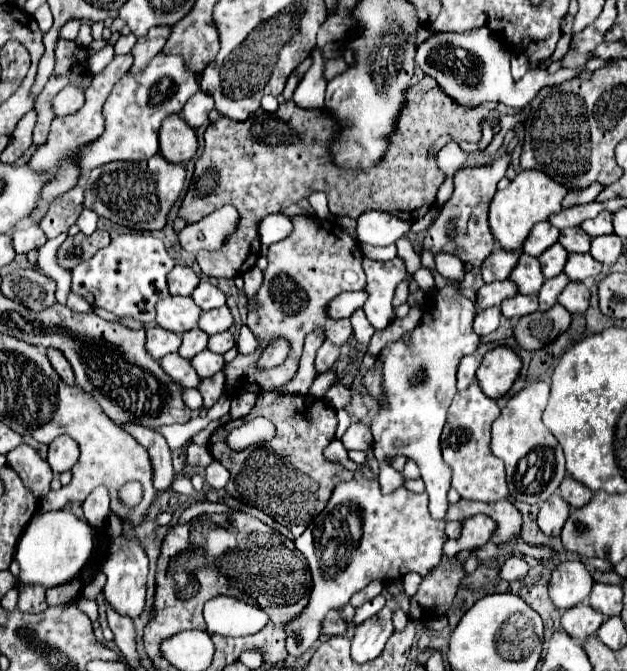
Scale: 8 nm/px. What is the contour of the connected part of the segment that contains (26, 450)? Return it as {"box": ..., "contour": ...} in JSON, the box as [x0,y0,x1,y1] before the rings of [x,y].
{"box":[7,444,53,498],"contour":[[[19,444],[15,450],[7,454],[7,464],[21,474],[25,486],[33,490],[35,496],[43,498],[49,492],[53,472],[35,448],[31,448],[29,444]]]}

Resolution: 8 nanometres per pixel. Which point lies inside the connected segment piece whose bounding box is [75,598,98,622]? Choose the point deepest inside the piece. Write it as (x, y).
(88, 606)

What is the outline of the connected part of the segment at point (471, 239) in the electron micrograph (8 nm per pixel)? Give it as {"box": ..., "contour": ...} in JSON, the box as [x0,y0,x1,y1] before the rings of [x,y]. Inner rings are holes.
{"box":[421,154,511,268],"contour":[[[503,154],[493,164],[463,168],[463,170],[459,170],[455,174],[455,190],[453,190],[453,196],[443,204],[437,220],[427,230],[427,236],[421,242],[421,250],[429,250],[433,254],[439,254],[439,252],[455,254],[461,262],[471,264],[473,268],[479,268],[483,264],[483,260],[492,253],[495,243],[494,238],[491,238],[491,230],[489,230],[489,222],[487,222],[487,210],[489,210],[489,202],[495,196],[497,182],[507,172],[507,166],[509,166],[507,158],[511,162],[511,156],[509,154]],[[449,220],[455,220],[455,226],[457,226],[455,240],[449,240],[445,236],[445,228],[447,228]]]}

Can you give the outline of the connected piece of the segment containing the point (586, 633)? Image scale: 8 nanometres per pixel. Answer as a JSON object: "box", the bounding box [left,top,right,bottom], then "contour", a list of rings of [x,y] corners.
{"box":[561,602,605,642],"contour":[[[581,602],[579,606],[575,606],[573,610],[567,610],[563,614],[561,626],[571,638],[585,642],[589,636],[593,636],[599,630],[603,620],[605,618],[599,612],[591,610],[591,606],[587,602]]]}

